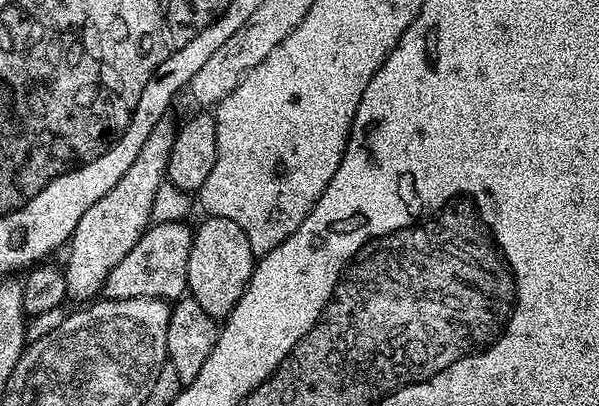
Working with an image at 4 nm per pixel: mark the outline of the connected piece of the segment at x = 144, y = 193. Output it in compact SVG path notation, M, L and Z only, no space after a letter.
M166 116L155 124L155 128L151 128L151 136L143 140L139 156L135 156L131 168L123 172L119 184L115 184L111 192L95 200L95 204L91 204L91 208L87 208L83 216L79 216L79 224L75 224L75 232L67 243L69 255L63 261L67 295L70 299L78 298L78 303L81 304L96 299L105 289L111 268L115 268L115 264L119 264L119 260L123 260L123 256L127 256L127 252L135 248L150 225L155 192L159 192L159 184L166 177L171 144L175 144L177 135L177 126L171 118Z

